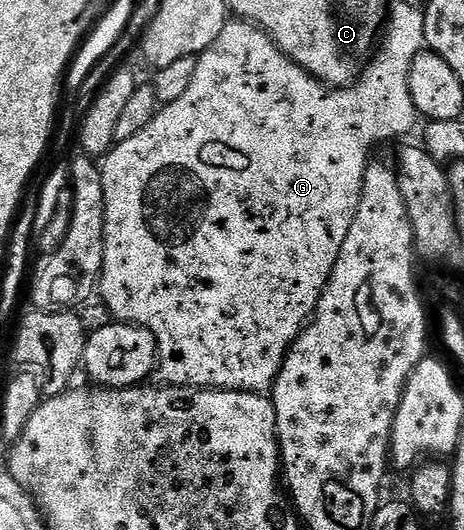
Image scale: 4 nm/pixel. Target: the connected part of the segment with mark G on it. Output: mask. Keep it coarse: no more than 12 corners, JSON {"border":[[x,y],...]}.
{"border":[[228,20],[118,143],[98,293],[169,386],[267,392],[425,39],[328,88]]}

